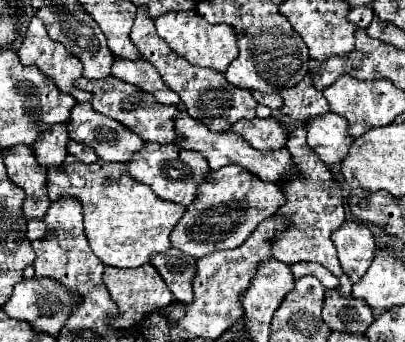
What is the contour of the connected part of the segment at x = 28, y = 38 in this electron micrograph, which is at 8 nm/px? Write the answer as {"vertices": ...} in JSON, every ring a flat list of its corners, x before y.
{"vertices":[[36,16,30,20,18,56,22,64,38,66,48,78,54,80,58,90,72,94,78,102,92,100,90,92,74,86,74,82,82,76,82,62,70,52,66,52,62,44,50,40,46,26]]}

